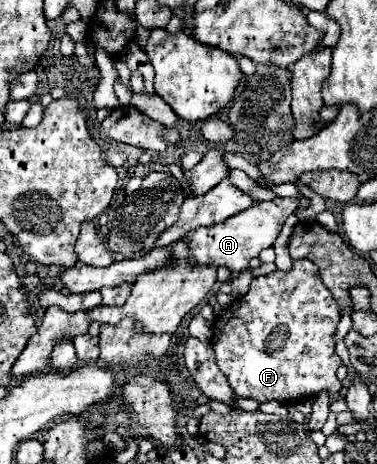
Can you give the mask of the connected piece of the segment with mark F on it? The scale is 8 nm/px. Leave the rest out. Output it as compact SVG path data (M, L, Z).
M302 258L296 260L288 272L274 270L268 276L254 278L248 294L222 310L214 324L214 336L210 344L216 352L216 364L228 376L236 396L254 398L258 402L298 402L302 398L316 396L322 390L334 394L342 388L342 382L336 378L336 370L342 366L342 362L334 352L332 340L338 322L340 310L336 308L336 300L328 288L322 284L320 274L316 272L316 264Z

